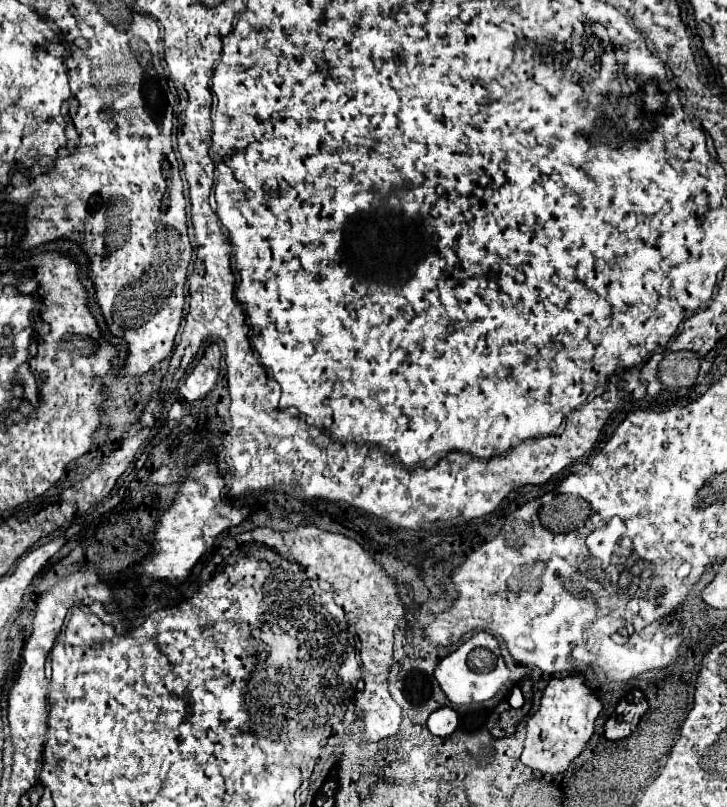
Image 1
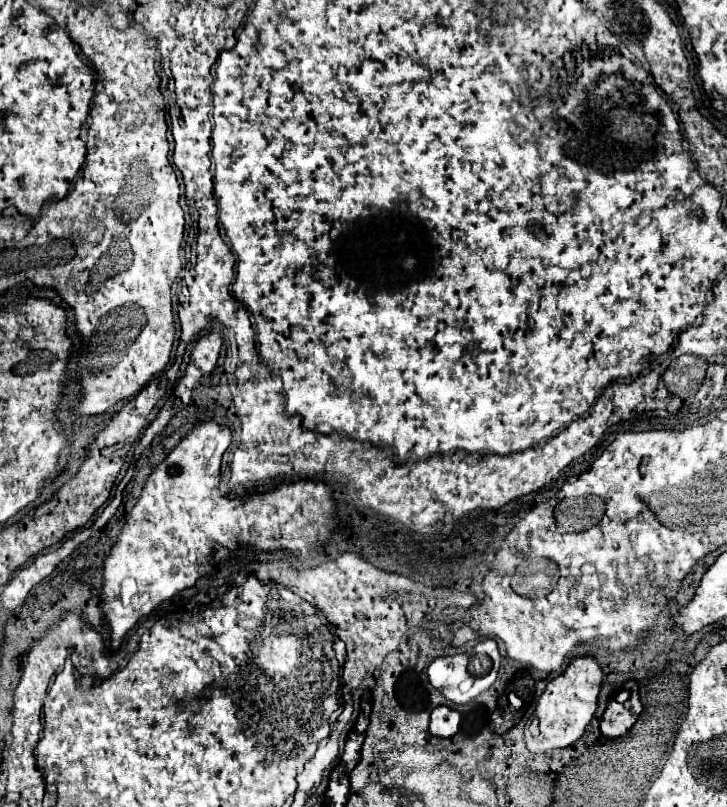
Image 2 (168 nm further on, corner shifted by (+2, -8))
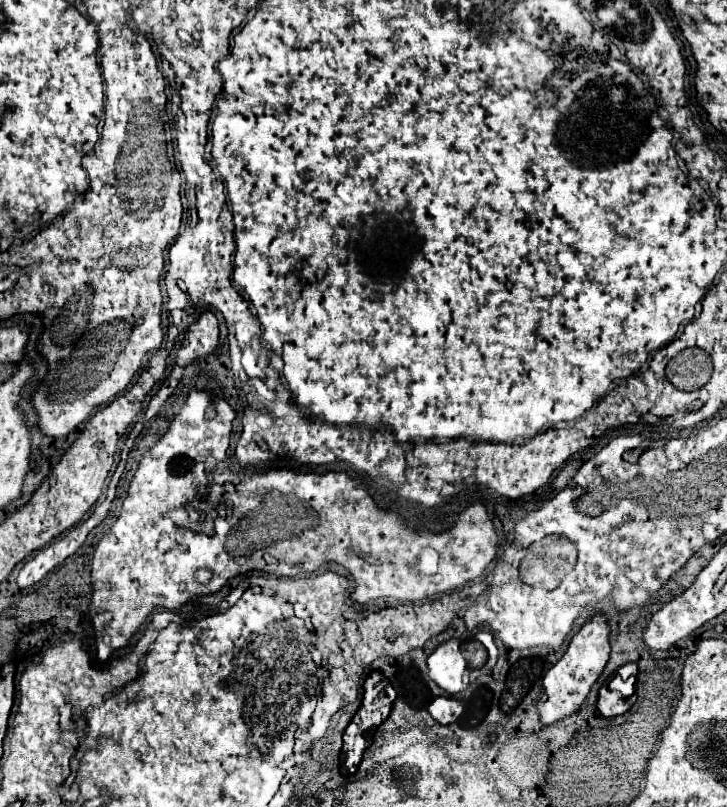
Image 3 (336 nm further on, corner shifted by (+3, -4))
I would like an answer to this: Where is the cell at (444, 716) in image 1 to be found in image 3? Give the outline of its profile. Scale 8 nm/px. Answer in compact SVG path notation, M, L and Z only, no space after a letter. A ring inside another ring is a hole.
M439 696L429 704L429 714L443 726L453 724L461 716L461 712L463 712L463 704L459 700Z

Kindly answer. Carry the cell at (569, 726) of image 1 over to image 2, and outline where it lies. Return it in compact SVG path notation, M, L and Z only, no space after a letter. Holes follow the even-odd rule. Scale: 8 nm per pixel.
M594 656L572 658L564 674L560 678L550 680L544 694L538 700L538 706L530 720L528 736L526 736L528 750L538 754L538 752L570 746L570 742L576 742L584 734L590 718L596 712L600 684L602 684L602 668Z

